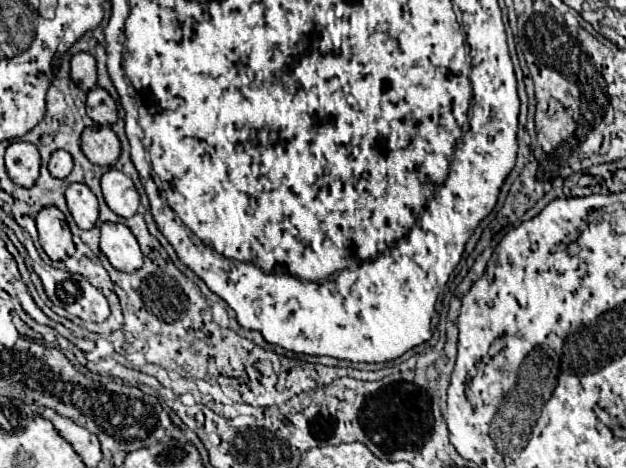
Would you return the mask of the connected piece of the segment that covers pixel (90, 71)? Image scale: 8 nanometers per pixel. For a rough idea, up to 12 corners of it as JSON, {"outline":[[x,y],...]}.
{"outline":[[91,54],[71,58],[71,80],[89,92],[97,84]]}

